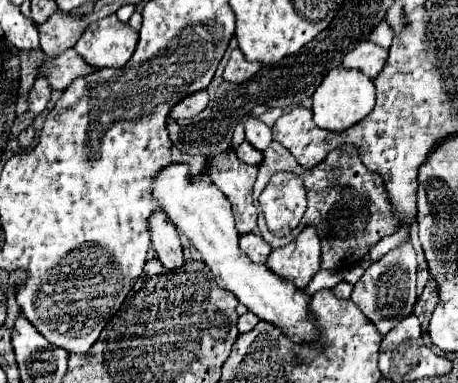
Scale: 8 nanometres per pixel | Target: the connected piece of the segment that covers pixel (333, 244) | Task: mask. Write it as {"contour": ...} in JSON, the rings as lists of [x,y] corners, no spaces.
{"contour":[[[272,141],[270,147],[262,155],[264,155],[264,159],[260,163],[258,181],[255,182],[252,197],[253,203],[258,209],[257,226],[260,227],[260,235],[272,245],[272,249],[282,247],[292,241],[292,233],[288,237],[276,237],[268,231],[258,201],[260,193],[268,184],[268,179],[278,171],[292,171],[292,173],[300,175],[306,185],[308,211],[304,213],[300,225],[294,230],[302,231],[305,227],[312,226],[318,231],[318,237],[322,243],[322,269],[340,271],[346,267],[346,263],[358,263],[374,247],[374,243],[378,243],[384,235],[390,235],[392,229],[396,229],[396,219],[392,215],[390,199],[386,199],[386,189],[384,189],[382,177],[368,171],[362,165],[360,153],[352,145],[342,145],[342,147],[334,149],[314,169],[304,169],[302,165],[298,165],[296,159],[290,155],[290,151],[286,151],[276,141]]]}

